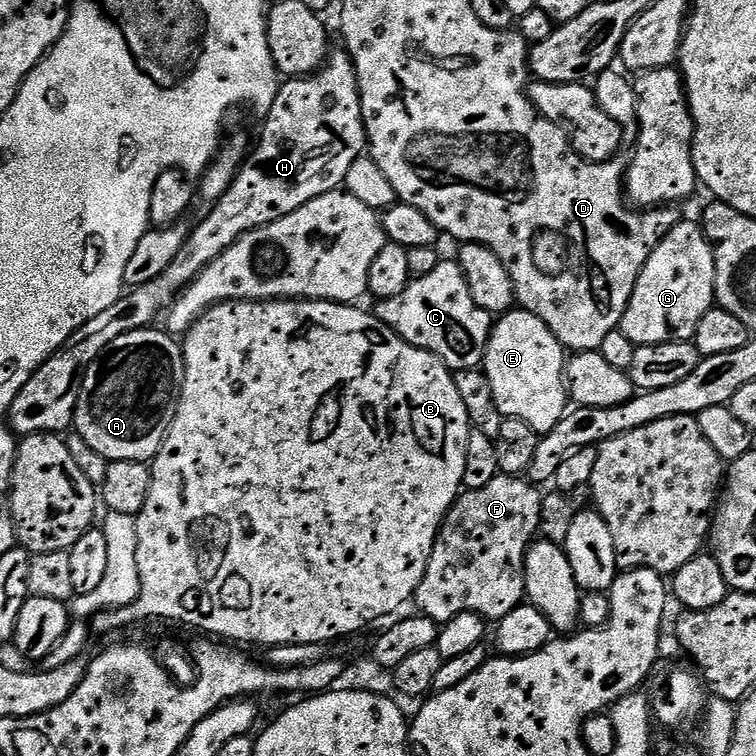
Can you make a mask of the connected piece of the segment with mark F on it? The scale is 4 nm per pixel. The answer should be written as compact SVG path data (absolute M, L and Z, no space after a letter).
M503 474L496 476L494 482L482 486L482 490L467 490L457 496L436 536L426 574L416 588L415 611L441 626L449 624L458 614L467 612L483 616L488 622L499 622L503 616L510 614L510 610L525 603L524 556L540 531L543 501L541 489L531 480Z

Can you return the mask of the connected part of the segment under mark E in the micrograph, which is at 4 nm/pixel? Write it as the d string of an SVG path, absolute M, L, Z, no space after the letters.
M523 310L504 313L495 321L488 349L484 355L483 371L488 373L490 386L494 389L494 402L505 418L518 418L538 433L549 432L570 408L570 397L566 383L566 349L560 339L534 314Z

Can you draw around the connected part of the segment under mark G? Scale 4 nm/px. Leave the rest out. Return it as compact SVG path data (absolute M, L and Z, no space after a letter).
M688 218L681 219L658 242L658 246L650 254L646 266L642 266L642 274L638 274L638 282L634 286L634 294L620 320L619 331L630 338L637 346L642 344L668 344L671 340L691 341L698 330L698 322L712 309L716 299L716 253L712 243L706 238L703 227Z

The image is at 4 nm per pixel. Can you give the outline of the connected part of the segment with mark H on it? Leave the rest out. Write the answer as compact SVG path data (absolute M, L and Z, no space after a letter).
M329 51L327 60L315 72L307 76L288 78L281 83L270 110L263 117L264 129L260 132L260 141L257 144L255 141L254 151L245 159L226 194L219 196L209 207L212 209L205 214L204 221L189 231L182 250L178 250L177 256L174 257L174 262L170 262L170 266L166 266L166 270L162 270L162 274L158 274L154 282L146 282L146 286L131 289L130 294L121 295L120 300L114 302L114 306L102 310L98 318L90 318L90 322L74 330L74 334L70 334L64 347L59 348L50 359L44 361L44 365L34 373L30 382L26 382L22 390L18 390L6 417L6 423L13 432L21 437L67 433L76 419L76 399L80 393L83 374L105 352L110 342L114 342L114 338L122 338L122 334L139 328L153 327L157 323L156 319L159 316L161 319L162 313L171 308L172 301L184 291L187 284L194 282L194 278L198 278L198 274L206 270L206 266L210 266L210 262L214 262L218 254L230 250L230 246L234 246L234 242L238 242L242 234L266 226L270 222L278 222L278 218L294 214L294 210L306 206L306 202L327 192L335 192L343 185L350 166L354 166L358 157L365 155L366 137L356 71L347 51L339 51Z

